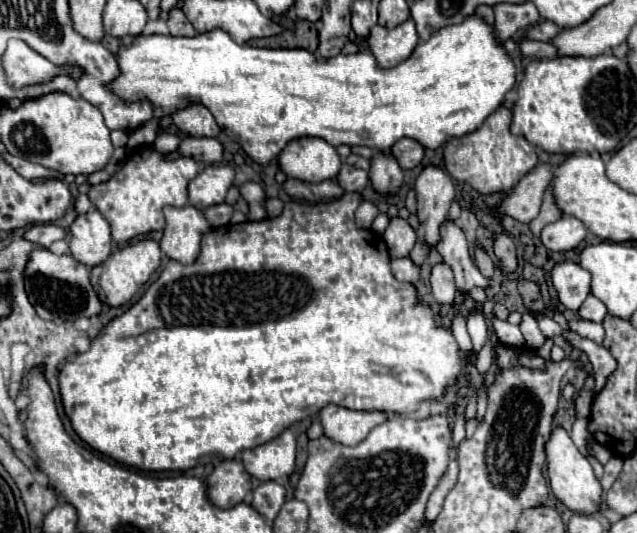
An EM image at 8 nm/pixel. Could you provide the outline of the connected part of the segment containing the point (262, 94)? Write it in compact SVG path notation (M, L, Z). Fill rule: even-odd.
M468 16L462 24L456 24L456 26L444 26L440 32L436 32L430 40L426 42L420 42L416 46L416 50L412 52L412 56L404 62L400 62L398 66L394 68L378 68L376 64L376 58L372 52L356 52L356 54L338 54L334 58L314 58L312 52L308 50L272 50L272 48L252 48L248 44L237 44L226 34L222 32L220 28L216 30L210 30L210 32L204 32L204 34L196 34L196 36L162 36L162 34L138 34L134 36L132 44L128 46L120 46L118 52L116 52L116 62L118 62L118 68L120 68L120 76L116 76L108 88L120 98L124 100L126 104L132 104L132 102L138 102L138 100L148 100L154 108L154 118L160 120L162 116L168 116L168 114L174 114L182 108L188 106L188 102L192 104L202 104L206 106L212 116L216 118L218 126L238 144L240 148L254 160L258 162L260 166L268 166L272 160L278 158L278 154L284 150L284 146L294 140L294 138L302 138L302 136L316 136L316 138L324 138L326 142L330 142L332 146L340 146L340 144L348 144L348 146L370 146L370 148L378 148L378 150L388 150L392 148L394 142L398 142L400 138L414 138L418 140L424 148L440 148L442 144L446 144L450 138L460 138L460 136L466 136L470 132L474 132L500 104L502 104L502 98L508 90L512 90L514 82L516 82L516 68L514 68L514 62L512 58L506 54L504 46L500 46L496 42L496 36L494 36L494 28L488 26L480 16Z

